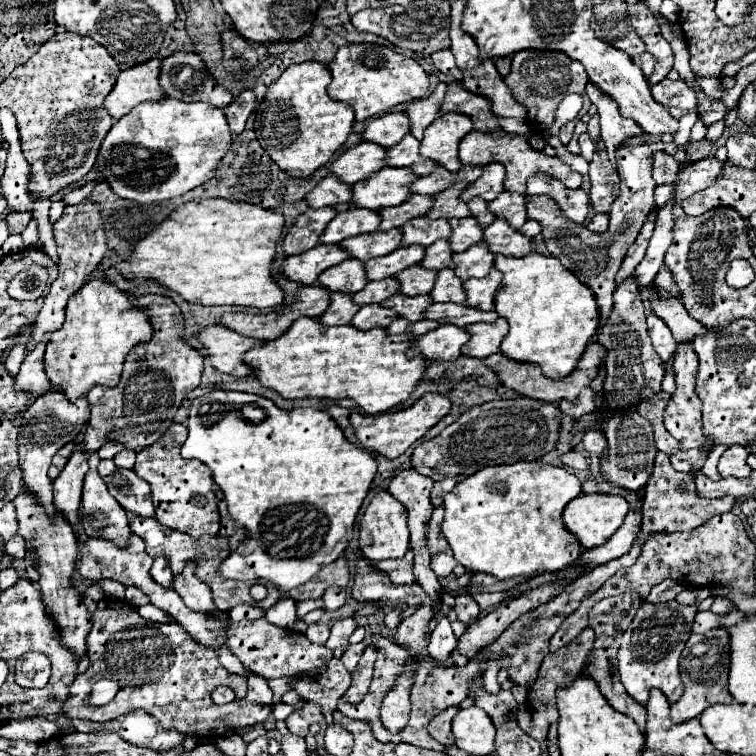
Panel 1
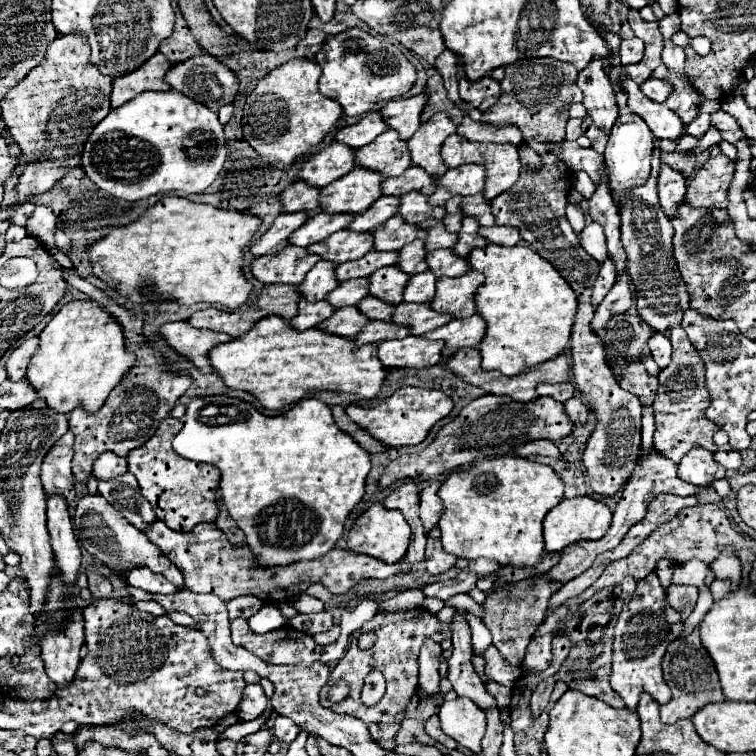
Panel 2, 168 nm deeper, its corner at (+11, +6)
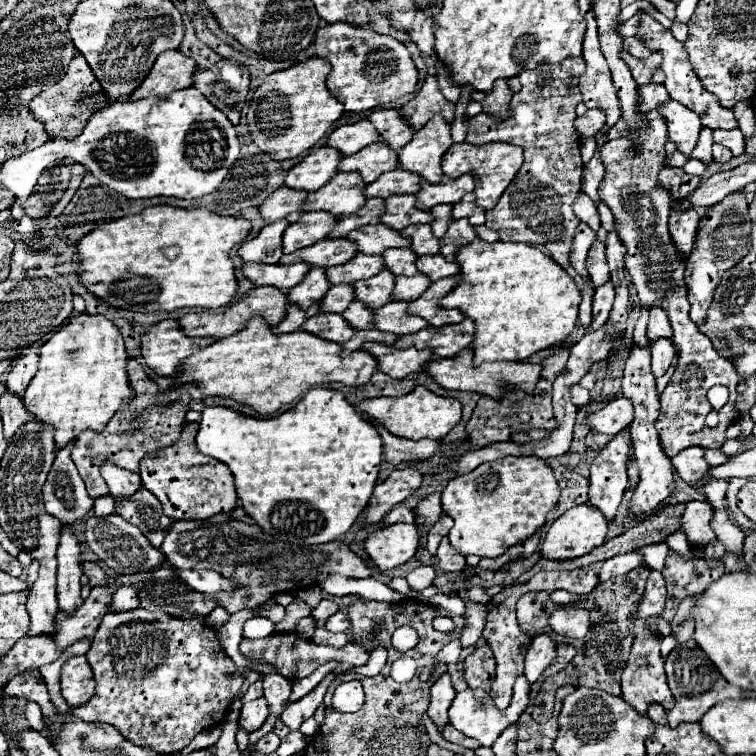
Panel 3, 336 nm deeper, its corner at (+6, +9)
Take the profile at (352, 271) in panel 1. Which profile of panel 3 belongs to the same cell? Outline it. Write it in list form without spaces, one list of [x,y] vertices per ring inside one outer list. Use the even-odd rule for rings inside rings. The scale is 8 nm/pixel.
[[[311,268],[305,278],[293,288],[287,292],[287,298],[289,298],[289,304],[295,304],[299,306],[301,310],[307,310],[311,304],[317,304],[325,292],[329,290],[329,280],[325,276],[325,270],[317,270],[317,268]]]

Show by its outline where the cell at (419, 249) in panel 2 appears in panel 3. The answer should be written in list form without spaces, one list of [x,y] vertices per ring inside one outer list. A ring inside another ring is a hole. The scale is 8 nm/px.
[[[397,248],[397,250],[385,250],[381,254],[385,268],[393,276],[415,276],[419,270],[415,268],[415,254],[409,248]]]

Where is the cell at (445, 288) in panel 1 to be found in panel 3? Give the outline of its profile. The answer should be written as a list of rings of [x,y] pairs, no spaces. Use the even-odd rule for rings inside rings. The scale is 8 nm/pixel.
[[[423,274],[407,276],[407,278],[395,278],[395,290],[393,290],[393,300],[405,300],[413,302],[417,300],[425,288],[429,288],[429,280],[423,278]]]

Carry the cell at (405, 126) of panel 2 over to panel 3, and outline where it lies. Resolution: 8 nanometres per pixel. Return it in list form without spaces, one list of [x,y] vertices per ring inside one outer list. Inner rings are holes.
[[[397,108],[373,110],[369,114],[369,122],[373,122],[375,130],[379,132],[379,138],[385,144],[393,146],[393,150],[403,148],[413,136],[413,128],[405,122],[405,118],[399,114]]]

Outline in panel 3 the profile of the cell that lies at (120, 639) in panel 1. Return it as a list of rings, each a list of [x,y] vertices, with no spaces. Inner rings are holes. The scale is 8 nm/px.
[[[141,608],[125,614],[105,614],[97,634],[93,636],[87,660],[95,674],[97,692],[85,706],[73,708],[71,714],[77,714],[77,718],[83,718],[85,722],[111,724],[129,742],[147,746],[159,754],[181,752],[195,734],[213,728],[213,720],[215,726],[219,726],[243,684],[243,678],[237,674],[233,660],[225,654],[213,628],[195,618],[191,622],[181,622],[179,618],[169,618],[169,614]]]

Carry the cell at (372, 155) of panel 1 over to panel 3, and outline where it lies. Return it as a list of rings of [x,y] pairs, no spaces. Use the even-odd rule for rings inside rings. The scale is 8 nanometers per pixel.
[[[329,146],[315,148],[311,154],[307,154],[301,162],[297,162],[289,174],[285,176],[285,186],[293,190],[305,190],[305,192],[315,192],[329,178],[337,174],[337,164],[341,160],[341,154]]]

